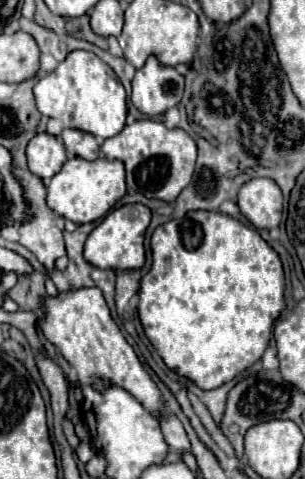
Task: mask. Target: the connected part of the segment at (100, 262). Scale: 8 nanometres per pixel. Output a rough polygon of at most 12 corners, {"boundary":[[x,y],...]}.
{"boundary":[[125,204],[85,242],[85,260],[103,270],[145,264],[151,210]]}

